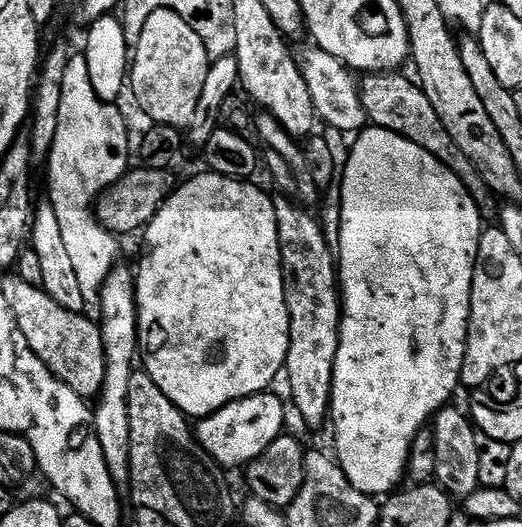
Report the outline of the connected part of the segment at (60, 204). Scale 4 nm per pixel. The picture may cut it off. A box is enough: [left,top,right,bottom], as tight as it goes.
[45,52,129,307]

